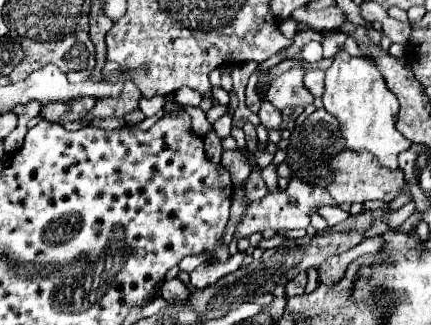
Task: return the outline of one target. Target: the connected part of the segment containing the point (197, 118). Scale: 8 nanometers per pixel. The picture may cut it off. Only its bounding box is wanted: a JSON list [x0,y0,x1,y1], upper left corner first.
[182,105,213,138]

